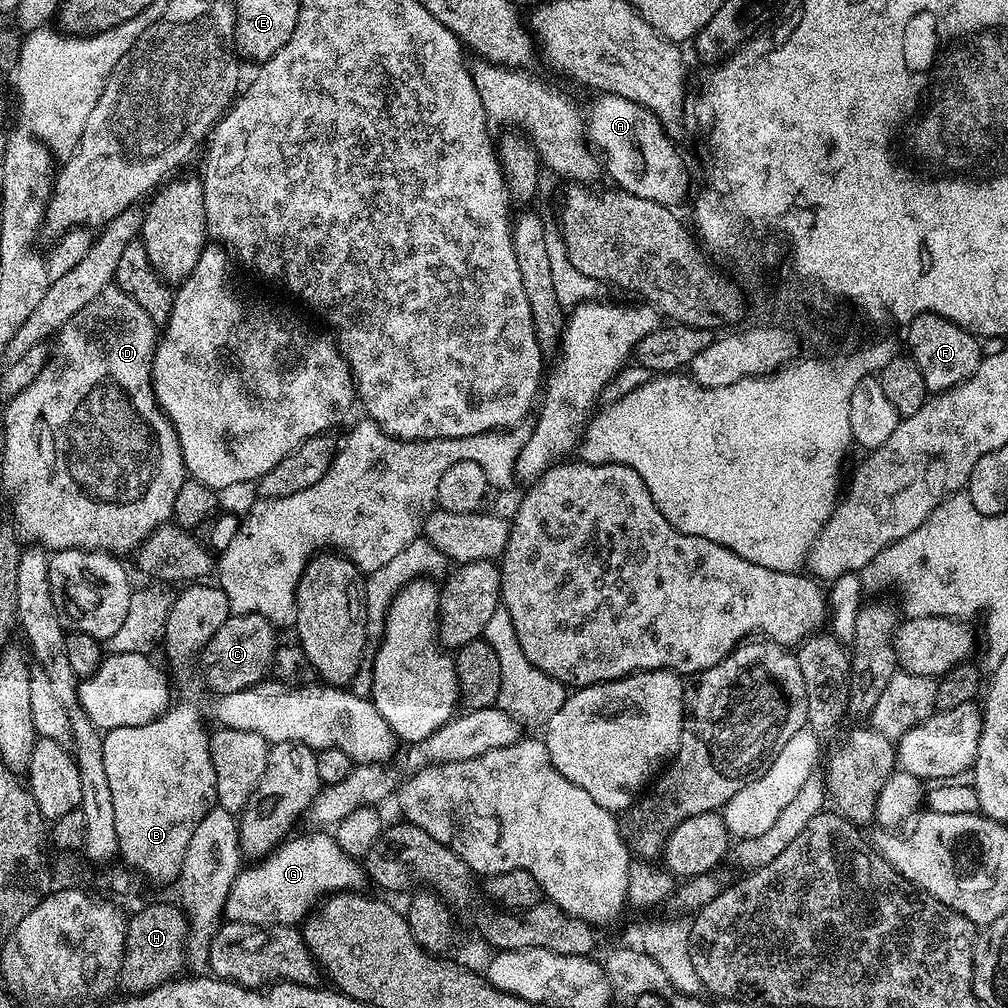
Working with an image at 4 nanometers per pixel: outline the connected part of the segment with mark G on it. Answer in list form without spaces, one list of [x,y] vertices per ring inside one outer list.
[[[326,830],[314,831],[293,835],[273,853],[255,863],[258,865],[241,869],[224,903],[224,916],[229,923],[261,928],[296,926],[322,899],[362,888],[366,873],[361,863],[342,850],[335,835]]]

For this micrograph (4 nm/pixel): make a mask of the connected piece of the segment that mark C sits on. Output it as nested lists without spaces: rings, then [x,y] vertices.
[[[258,614],[229,615],[226,622],[210,638],[204,647],[203,683],[216,691],[217,697],[234,694],[238,690],[246,690],[250,686],[261,683],[269,675],[272,666],[272,656],[278,647],[276,641],[277,629],[265,616]]]

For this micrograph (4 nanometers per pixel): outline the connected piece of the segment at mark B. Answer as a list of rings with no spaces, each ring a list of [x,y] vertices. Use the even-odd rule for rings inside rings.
[[[201,683],[177,685],[176,692],[179,700],[173,703],[172,707],[159,716],[156,720],[146,722],[142,726],[122,726],[107,729],[103,733],[104,745],[102,746],[102,762],[106,762],[106,779],[110,782],[110,794],[114,798],[114,830],[118,834],[118,856],[122,861],[125,860],[130,867],[136,872],[141,872],[148,880],[153,880],[156,884],[172,884],[175,885],[180,878],[182,870],[182,862],[186,858],[186,849],[190,846],[191,836],[194,830],[198,828],[202,818],[206,818],[206,814],[214,807],[217,807],[217,780],[214,762],[211,760],[211,746],[209,744],[209,729],[204,729],[201,721],[200,708],[202,702],[200,694],[204,691]]]

